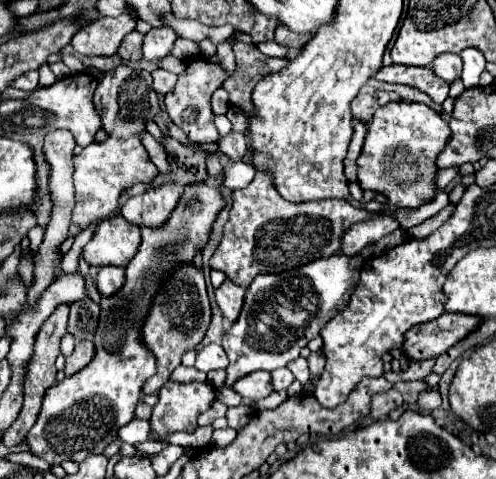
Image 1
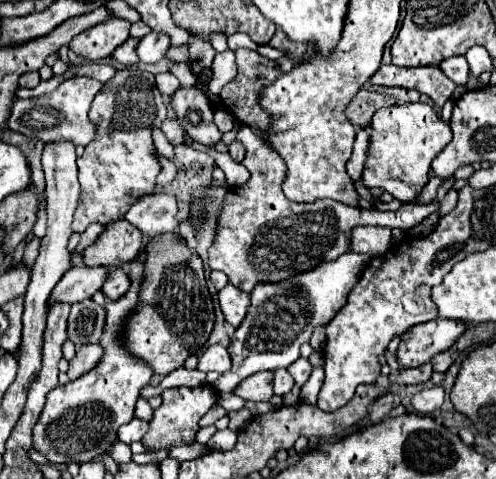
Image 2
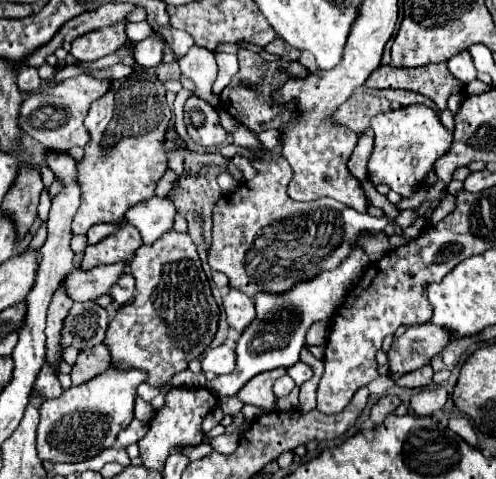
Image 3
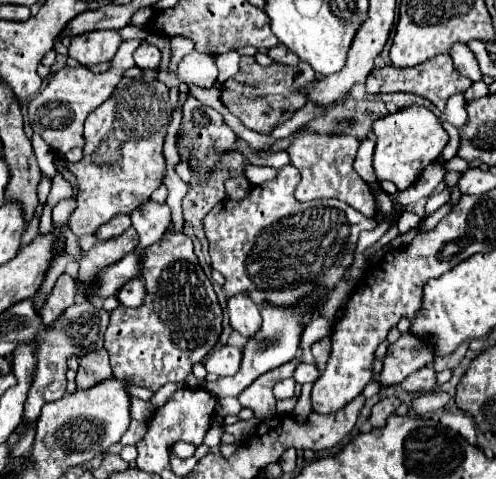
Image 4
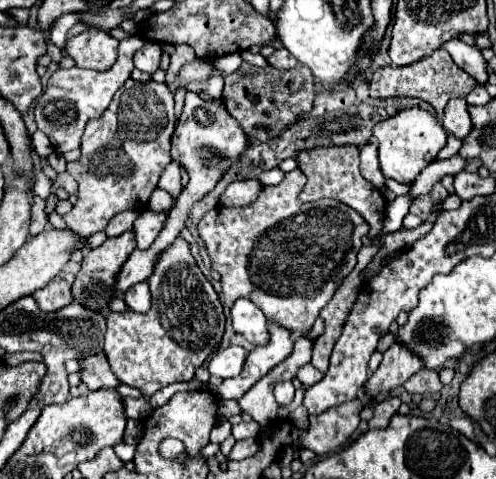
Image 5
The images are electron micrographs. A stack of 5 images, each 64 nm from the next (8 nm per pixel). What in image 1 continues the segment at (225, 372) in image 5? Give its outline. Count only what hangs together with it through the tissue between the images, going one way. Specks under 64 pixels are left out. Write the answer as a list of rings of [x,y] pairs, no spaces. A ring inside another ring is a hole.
[[[208,344],[196,354],[196,364],[194,364],[196,370],[210,372],[226,366],[228,366],[228,356],[220,344]]]

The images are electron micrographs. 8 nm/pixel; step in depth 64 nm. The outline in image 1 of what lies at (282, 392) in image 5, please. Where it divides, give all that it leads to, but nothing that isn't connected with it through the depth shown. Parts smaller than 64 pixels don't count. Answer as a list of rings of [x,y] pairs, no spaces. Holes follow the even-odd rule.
[[[278,368],[278,370],[272,370],[270,374],[272,374],[274,390],[286,390],[290,386],[290,382],[294,380],[294,376],[288,368]]]

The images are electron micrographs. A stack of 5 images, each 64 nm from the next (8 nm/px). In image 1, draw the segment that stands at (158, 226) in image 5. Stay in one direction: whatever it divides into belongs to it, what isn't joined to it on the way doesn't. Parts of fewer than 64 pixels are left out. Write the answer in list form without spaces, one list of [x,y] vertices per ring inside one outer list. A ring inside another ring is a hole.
[[[174,182],[148,188],[144,194],[128,198],[128,202],[122,206],[122,216],[128,222],[138,224],[140,228],[144,226],[156,228],[166,222],[172,208],[178,204],[180,192],[182,192],[182,186]]]

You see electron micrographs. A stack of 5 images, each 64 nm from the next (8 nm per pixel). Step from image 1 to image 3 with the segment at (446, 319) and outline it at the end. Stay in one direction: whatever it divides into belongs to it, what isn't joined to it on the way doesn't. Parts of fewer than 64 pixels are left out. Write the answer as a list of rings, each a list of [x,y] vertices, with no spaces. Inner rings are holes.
[[[430,322],[406,328],[406,332],[392,342],[388,352],[390,374],[402,376],[430,364],[430,360],[450,344],[450,338],[448,328]]]

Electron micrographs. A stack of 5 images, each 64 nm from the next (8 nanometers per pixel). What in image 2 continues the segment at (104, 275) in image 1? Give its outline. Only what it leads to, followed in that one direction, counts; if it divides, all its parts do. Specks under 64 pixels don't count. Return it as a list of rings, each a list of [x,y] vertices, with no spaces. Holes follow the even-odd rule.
[[[114,268],[114,270],[108,270],[108,278],[106,282],[102,284],[102,294],[108,298],[108,300],[118,300],[126,290],[128,290],[128,274],[122,270],[122,268]]]

